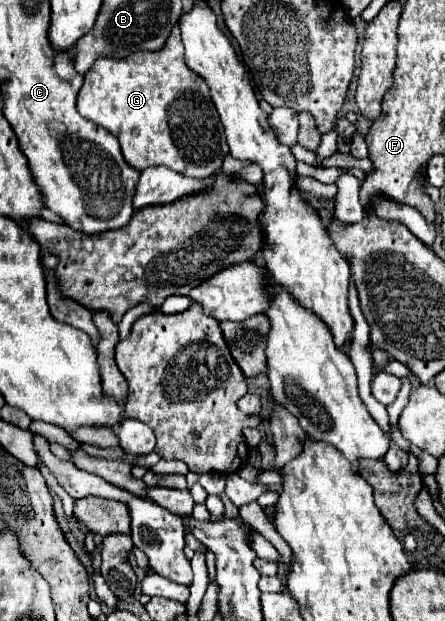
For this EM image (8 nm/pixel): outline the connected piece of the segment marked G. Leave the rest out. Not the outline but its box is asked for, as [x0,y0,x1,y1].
[77,26,229,180]

